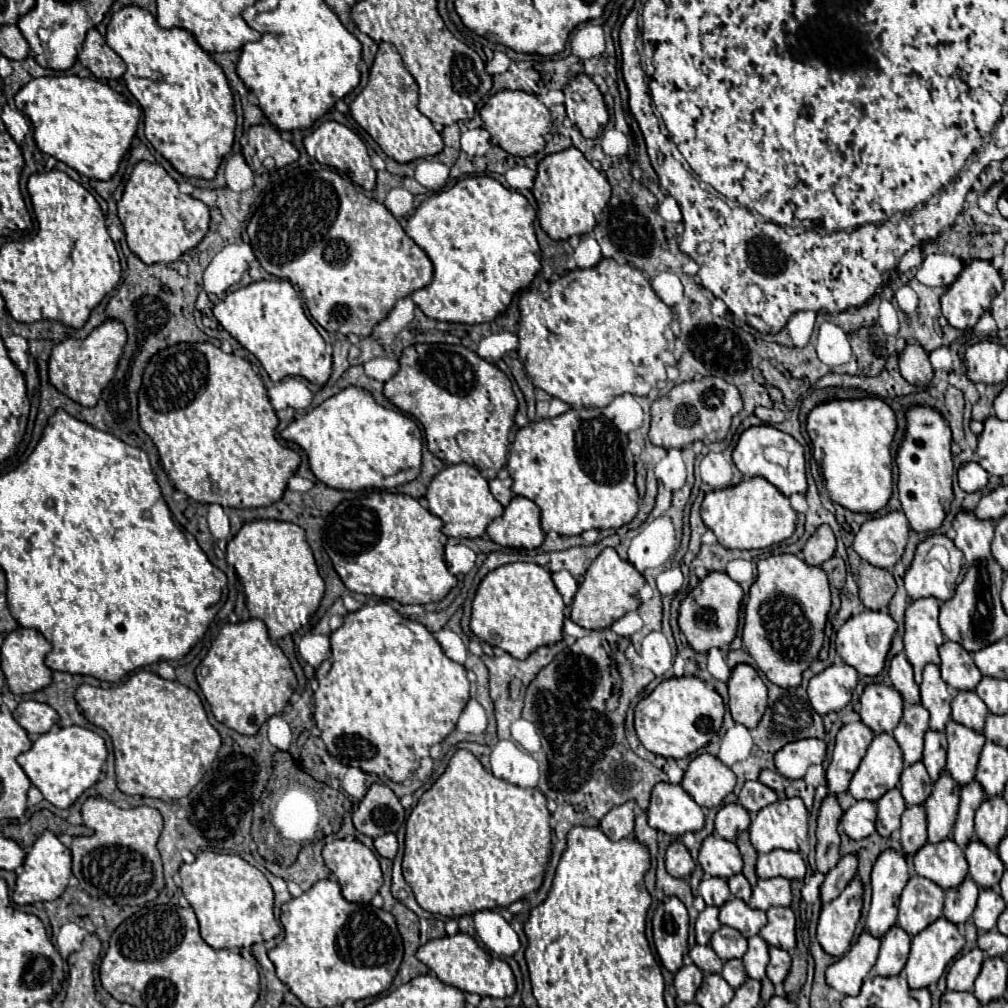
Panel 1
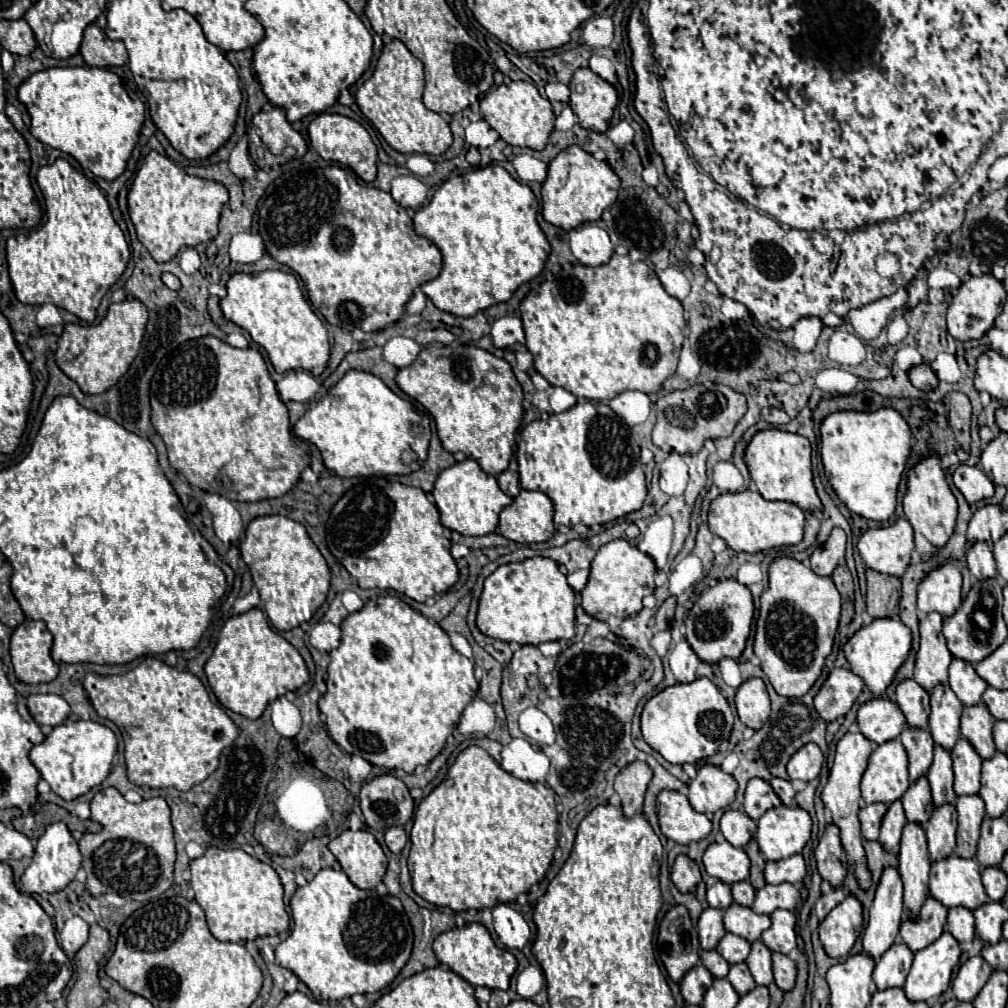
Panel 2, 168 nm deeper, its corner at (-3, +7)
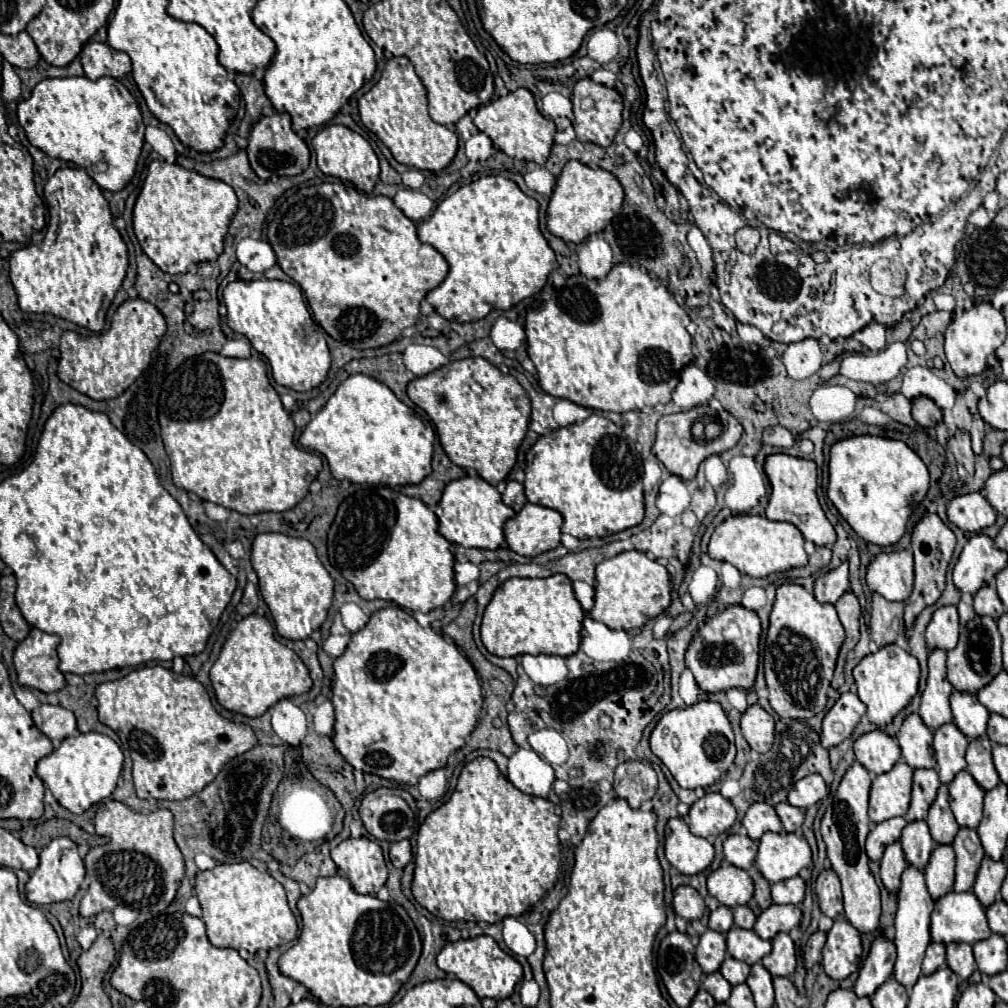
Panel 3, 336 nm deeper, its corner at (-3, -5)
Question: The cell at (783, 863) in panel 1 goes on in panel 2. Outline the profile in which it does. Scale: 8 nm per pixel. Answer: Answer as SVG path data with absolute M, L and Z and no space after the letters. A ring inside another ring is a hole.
M796 854L796 856L790 856L786 860L768 862L764 876L766 876L768 884L784 884L784 882L790 882L790 884L798 882L800 884L806 876L804 858L800 854Z

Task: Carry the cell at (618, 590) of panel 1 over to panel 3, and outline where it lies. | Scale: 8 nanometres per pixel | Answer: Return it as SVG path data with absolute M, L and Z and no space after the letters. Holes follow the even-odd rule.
M630 550L620 552L614 558L602 560L596 566L596 596L594 606L588 612L592 620L604 622L612 630L636 632L648 620L662 614L670 602L670 574L656 560L650 560L644 552Z

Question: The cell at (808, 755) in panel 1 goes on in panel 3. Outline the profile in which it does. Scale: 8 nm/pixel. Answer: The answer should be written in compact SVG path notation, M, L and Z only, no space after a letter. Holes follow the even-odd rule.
M808 774L802 780L794 782L794 786L788 792L788 802L796 808L808 808L814 806L818 800L822 800L828 794L828 788L820 774Z

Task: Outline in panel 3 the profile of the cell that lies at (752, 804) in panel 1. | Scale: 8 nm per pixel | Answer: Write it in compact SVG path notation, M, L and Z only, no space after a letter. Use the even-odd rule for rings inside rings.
M754 802L746 810L746 816L744 816L742 824L744 824L744 828L746 828L746 832L752 840L760 840L760 836L768 830L770 832L782 832L784 830L776 810L766 802Z

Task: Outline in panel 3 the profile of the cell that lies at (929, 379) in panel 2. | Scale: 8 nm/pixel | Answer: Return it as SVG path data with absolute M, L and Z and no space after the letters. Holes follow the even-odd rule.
M918 396L912 400L912 416L920 426L930 428L942 420L942 410L936 406L934 400L926 396Z

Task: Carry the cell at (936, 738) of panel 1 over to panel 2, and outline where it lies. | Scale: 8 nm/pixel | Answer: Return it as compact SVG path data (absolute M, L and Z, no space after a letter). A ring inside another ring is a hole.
M936 746L934 748L934 762L928 770L928 782L930 782L930 792L934 806L944 806L944 804L954 804L956 794L952 790L952 758L950 752L944 748Z

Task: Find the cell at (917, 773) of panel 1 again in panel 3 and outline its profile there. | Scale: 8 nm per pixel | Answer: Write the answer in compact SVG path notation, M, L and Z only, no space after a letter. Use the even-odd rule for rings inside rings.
M912 820L904 826L902 836L900 836L900 844L904 848L906 860L910 864L916 864L920 870L924 870L924 866L928 864L928 858L934 850L934 840L928 832L928 824L926 820Z

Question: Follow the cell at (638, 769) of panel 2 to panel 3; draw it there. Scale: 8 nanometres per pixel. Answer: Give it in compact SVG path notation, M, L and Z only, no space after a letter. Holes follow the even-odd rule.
M628 760L616 768L614 792L618 798L624 798L634 810L638 810L642 802L650 800L656 794L656 788L658 780L650 764Z

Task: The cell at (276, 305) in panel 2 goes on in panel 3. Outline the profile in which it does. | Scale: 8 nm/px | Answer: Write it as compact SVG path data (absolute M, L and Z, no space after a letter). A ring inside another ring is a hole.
M236 280L224 288L224 304L228 308L228 326L244 334L252 348L270 360L272 376L278 384L308 392L326 378L330 370L330 350L322 328L310 316L302 290L296 284L282 280Z

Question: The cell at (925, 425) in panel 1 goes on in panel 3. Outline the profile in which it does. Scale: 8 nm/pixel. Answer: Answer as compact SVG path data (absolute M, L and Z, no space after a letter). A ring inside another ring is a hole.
M926 512L916 526L912 528L912 554L914 554L914 572L916 572L916 580L914 580L914 590L910 594L912 604L906 606L906 626L912 624L914 616L928 604L934 604L942 590L944 590L944 582L946 582L946 568L950 564L952 552L956 546L956 536L954 532L940 520L940 516L936 512Z

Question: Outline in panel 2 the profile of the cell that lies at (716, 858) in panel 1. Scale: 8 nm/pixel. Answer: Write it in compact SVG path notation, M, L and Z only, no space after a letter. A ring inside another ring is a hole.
M724 840L708 846L704 852L704 868L708 876L714 876L720 882L732 886L748 878L750 860L742 848L734 848Z

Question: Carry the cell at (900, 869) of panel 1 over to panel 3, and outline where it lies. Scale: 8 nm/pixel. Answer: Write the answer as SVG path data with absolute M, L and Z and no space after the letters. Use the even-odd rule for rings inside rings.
M880 932L874 938L872 948L860 968L854 992L858 996L872 996L876 988L884 984L884 980L892 974L894 960L896 960L896 946L884 932Z

